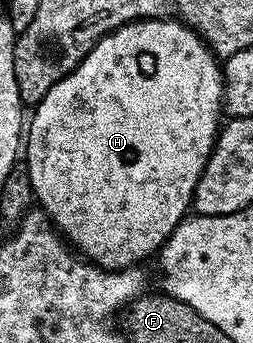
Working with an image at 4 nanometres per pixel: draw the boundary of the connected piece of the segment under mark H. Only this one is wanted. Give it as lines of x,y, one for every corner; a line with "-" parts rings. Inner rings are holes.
140,19
137,23
126,23
122,27
118,27
115,31
110,31
102,38
99,43
89,51
84,57
84,61
80,61
80,65
76,65
76,69
72,73
68,73
60,81
56,81
56,85
52,85
52,89
48,89
48,93
44,93
44,97
33,108
34,116
29,116
28,130
24,135
24,166
30,180
32,181
32,189
34,190
34,198
37,206
50,216
55,227
59,232
72,244
75,251
79,255
96,264
97,267
103,267
105,271
122,271
125,267
132,267
141,264
141,259
146,259
150,254
161,252
162,247
166,243
166,238
178,228
179,223
187,218
188,212
191,210
194,202
194,190
200,181
200,173
204,173
204,165
208,165
208,157
214,152
214,142
218,139
220,130
220,120
224,115
224,104
222,102
222,67
213,51
206,46
206,41
199,37
190,27
186,27
183,23
176,19

